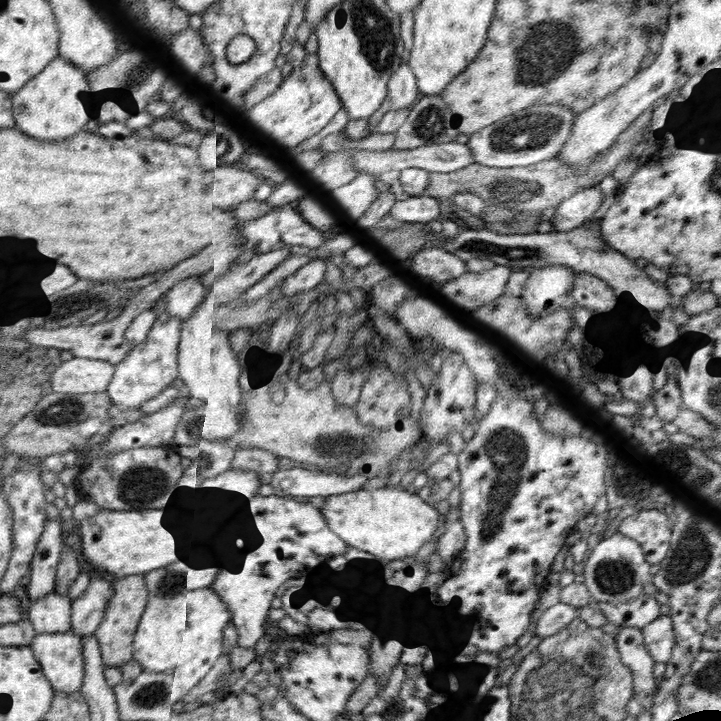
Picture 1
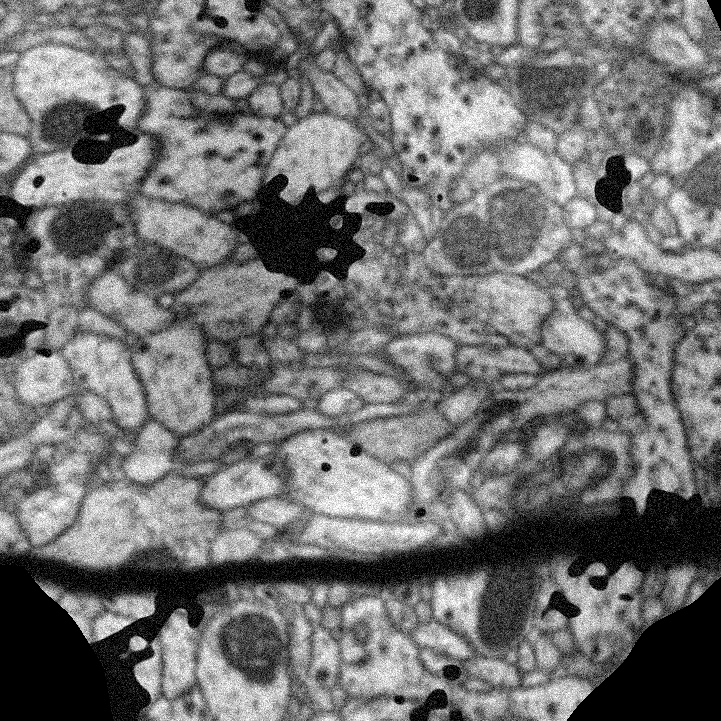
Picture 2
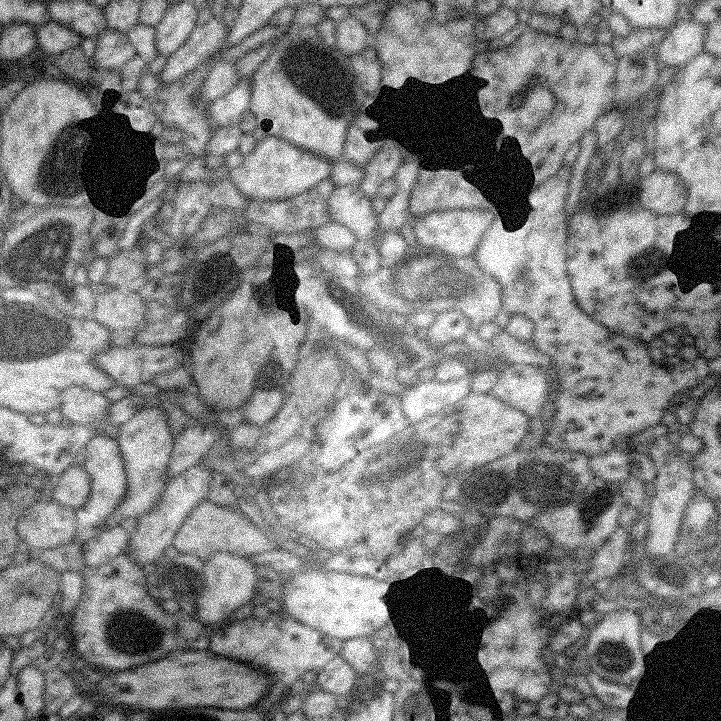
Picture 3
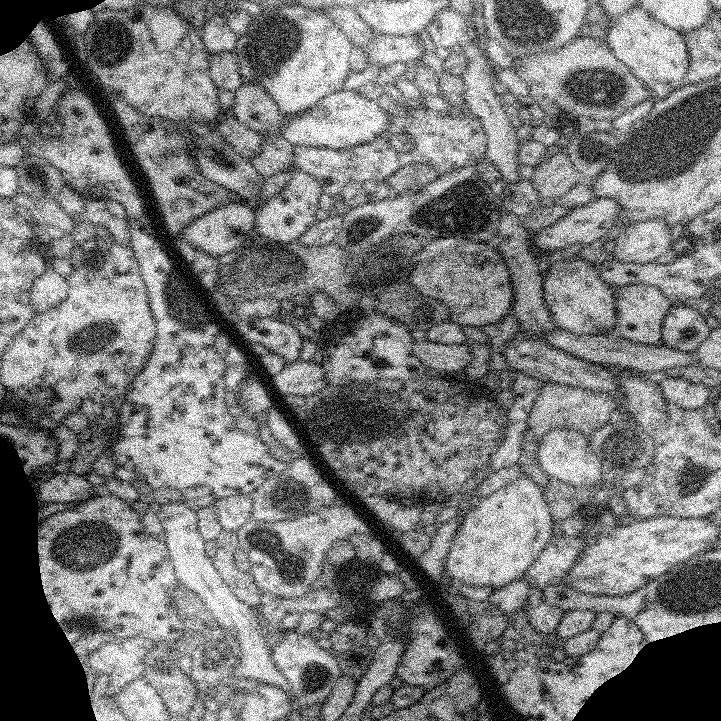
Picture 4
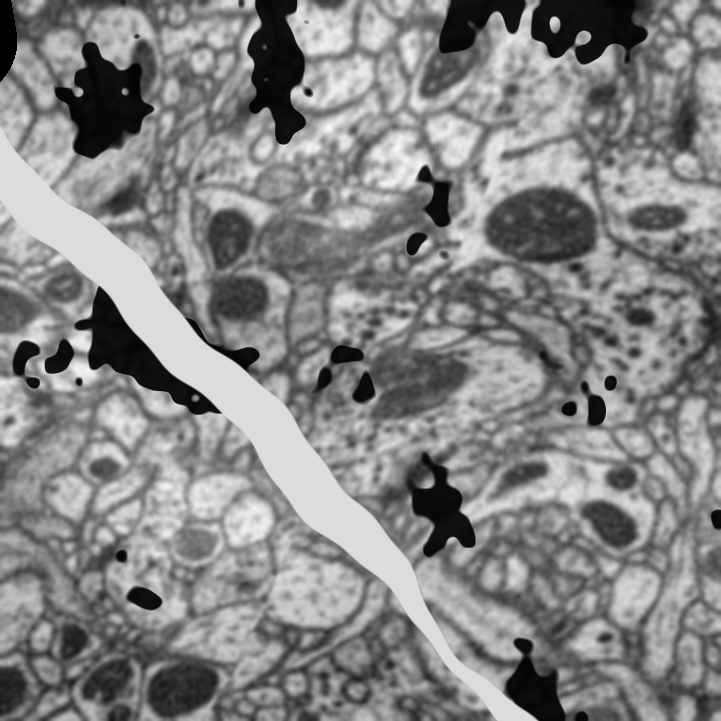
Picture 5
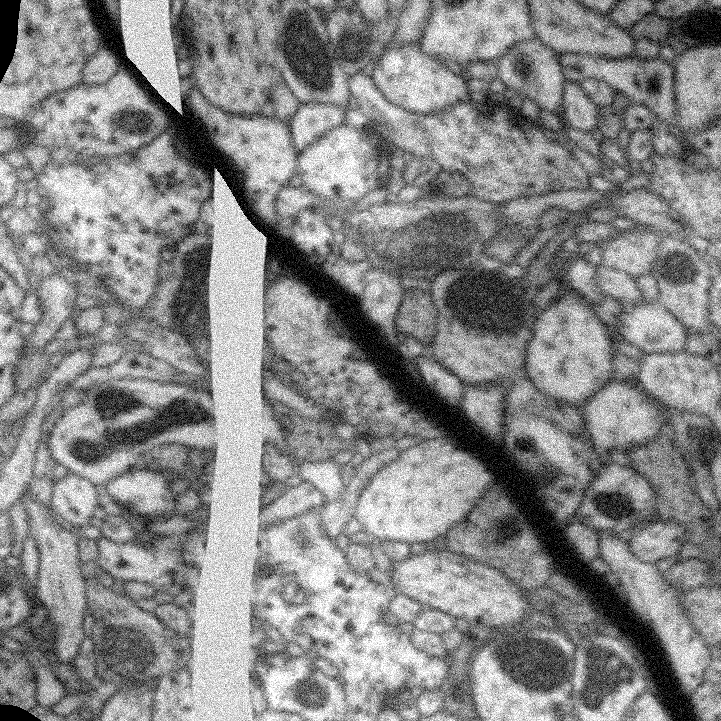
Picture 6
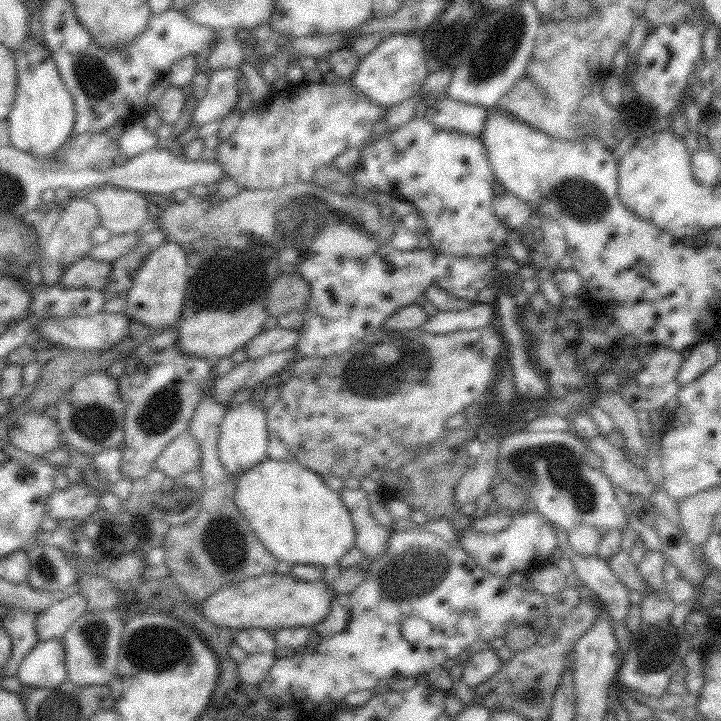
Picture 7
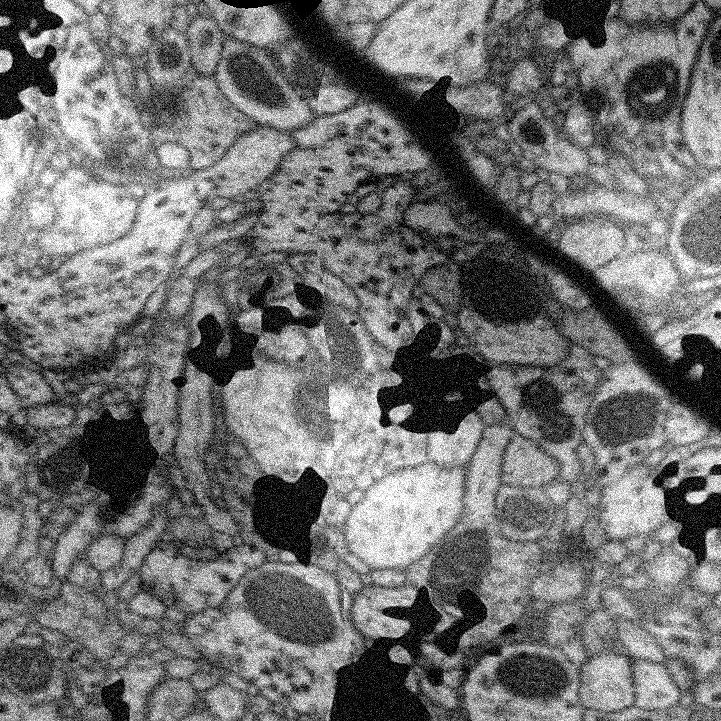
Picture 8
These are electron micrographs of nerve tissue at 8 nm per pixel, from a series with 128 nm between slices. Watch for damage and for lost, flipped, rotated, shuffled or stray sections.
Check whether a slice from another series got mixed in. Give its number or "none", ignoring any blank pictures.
none

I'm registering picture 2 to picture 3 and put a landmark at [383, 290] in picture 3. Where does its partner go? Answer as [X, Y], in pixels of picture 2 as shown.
[480, 495]

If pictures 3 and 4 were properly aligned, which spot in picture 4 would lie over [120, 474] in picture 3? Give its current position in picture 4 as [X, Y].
[628, 333]

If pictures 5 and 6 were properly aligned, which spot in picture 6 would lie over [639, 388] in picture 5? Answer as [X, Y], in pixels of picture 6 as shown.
[110, 294]

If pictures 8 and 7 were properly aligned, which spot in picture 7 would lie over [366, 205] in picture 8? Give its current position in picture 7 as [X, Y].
[401, 236]

